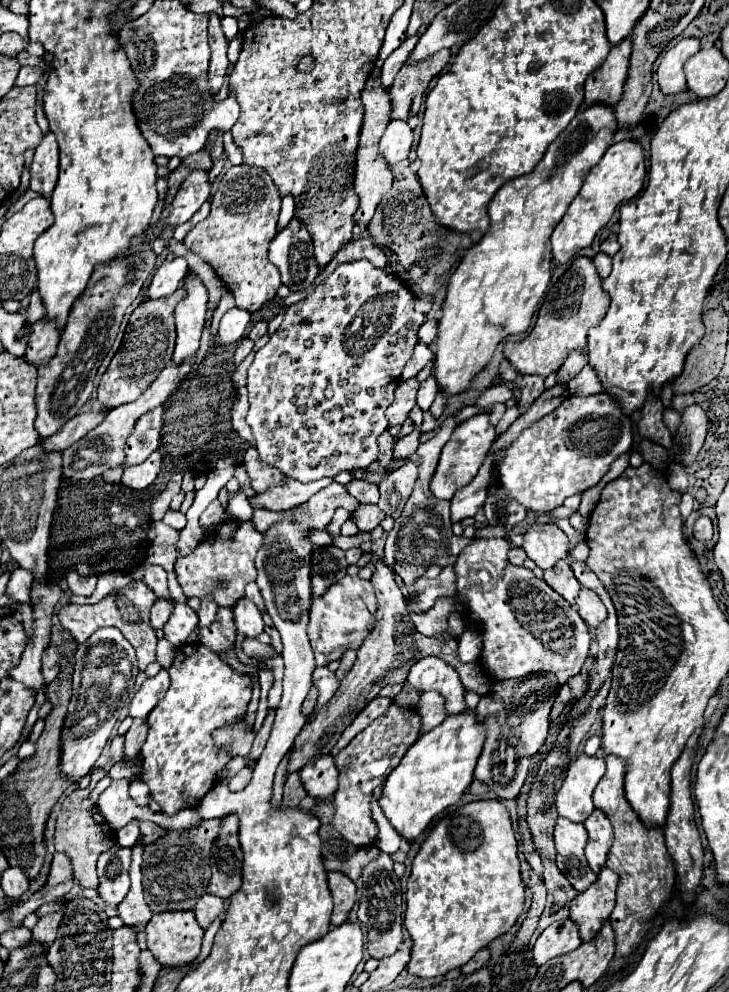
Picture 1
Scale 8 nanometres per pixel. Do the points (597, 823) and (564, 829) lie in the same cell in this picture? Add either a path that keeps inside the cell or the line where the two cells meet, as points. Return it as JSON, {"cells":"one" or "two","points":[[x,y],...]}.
{"cells":"two","points":[[583,824],[588,833],[588,843],[585,847],[584,852],[589,867],[593,870],[593,873],[597,874]]}

